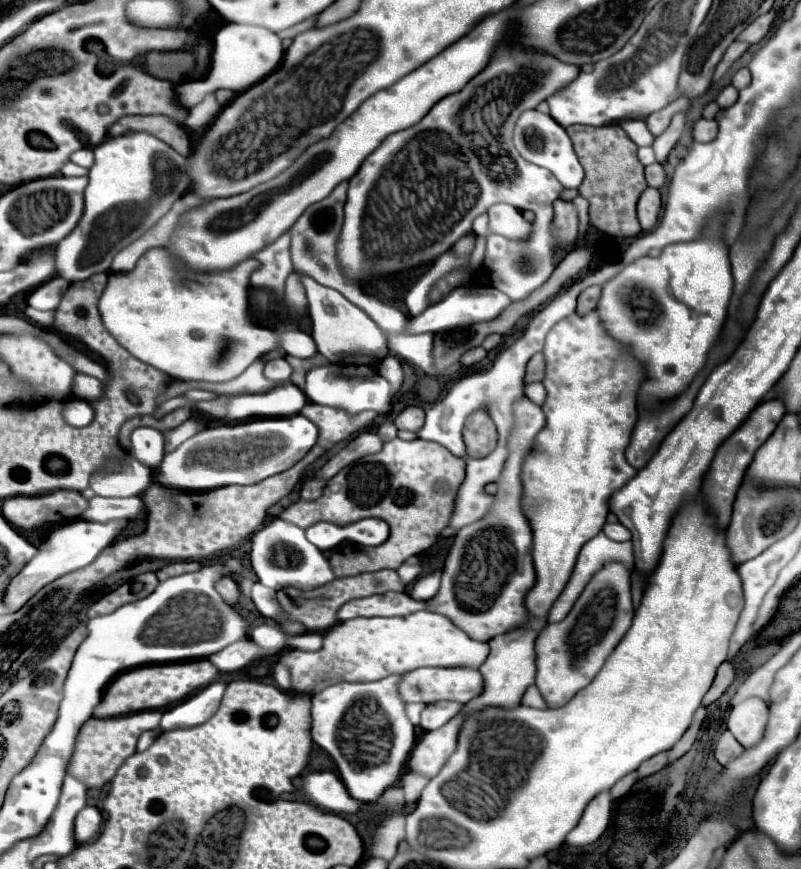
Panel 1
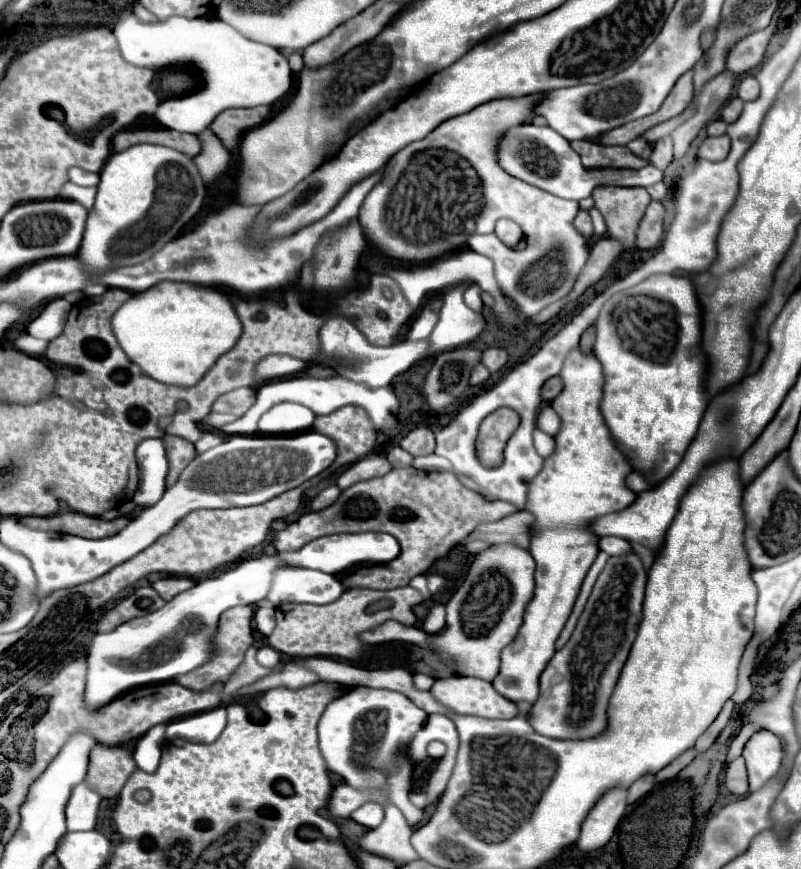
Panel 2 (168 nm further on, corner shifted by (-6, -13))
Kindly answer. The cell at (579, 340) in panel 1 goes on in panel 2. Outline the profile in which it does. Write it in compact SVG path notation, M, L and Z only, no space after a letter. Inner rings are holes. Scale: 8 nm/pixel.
M573 348L565 358L559 376L563 380L563 390L551 402L561 418L561 430L555 434L557 446L555 452L545 458L541 472L529 482L525 504L525 510L535 516L529 528L529 550L537 562L535 596L525 610L523 632L519 632L501 652L501 668L493 680L493 688L515 704L533 704L537 700L539 676L555 654L555 640L571 614L589 566L599 554L599 536L593 534L591 522L609 512L627 508L637 496L625 484L633 466L617 448L601 414L605 376L595 352Z

